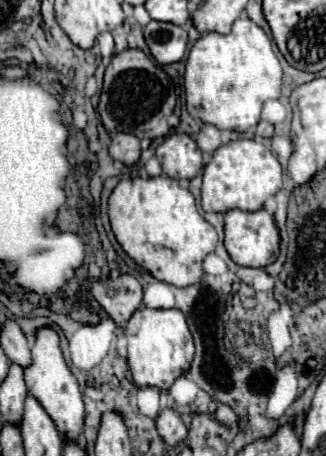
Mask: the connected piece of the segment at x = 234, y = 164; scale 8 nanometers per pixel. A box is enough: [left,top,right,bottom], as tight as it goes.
[202,140,282,212]

